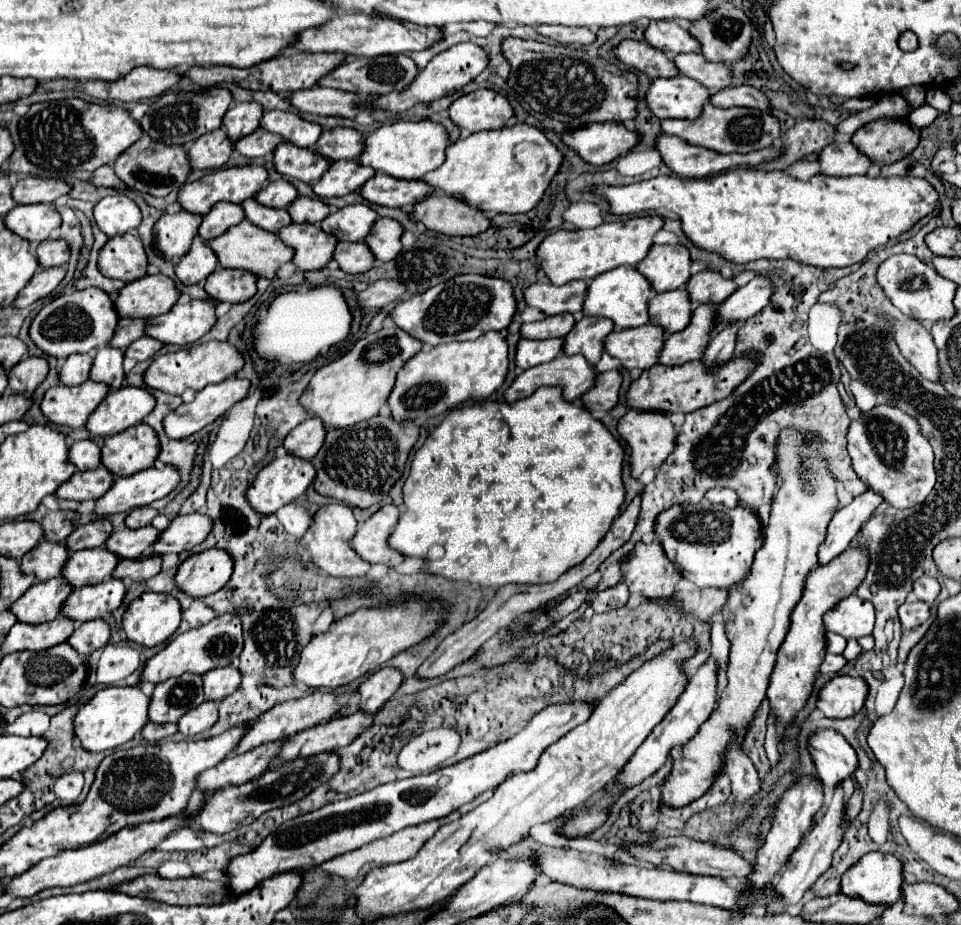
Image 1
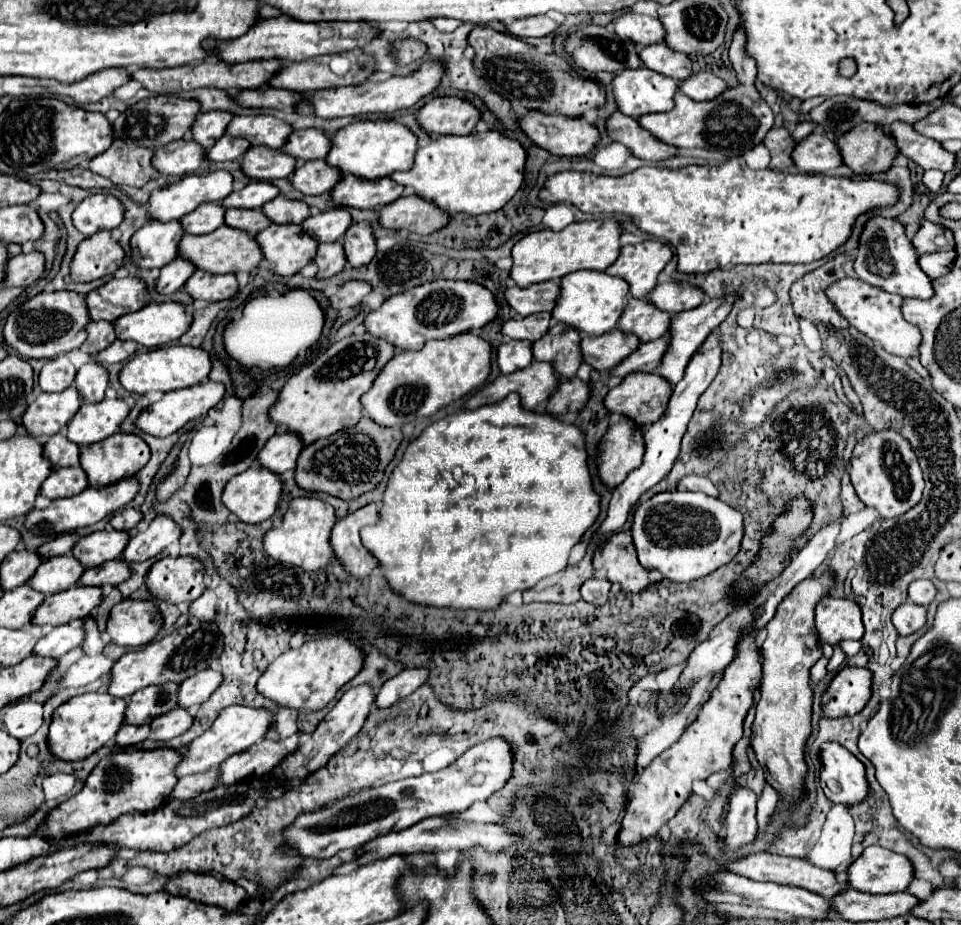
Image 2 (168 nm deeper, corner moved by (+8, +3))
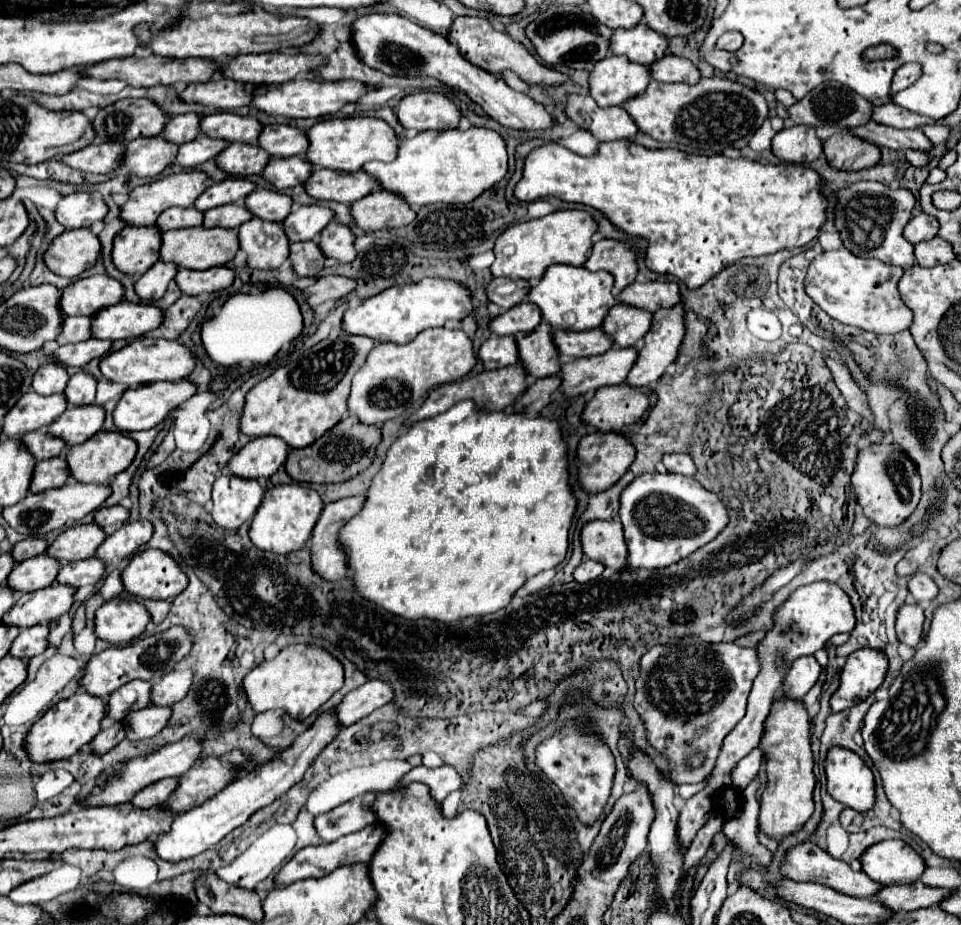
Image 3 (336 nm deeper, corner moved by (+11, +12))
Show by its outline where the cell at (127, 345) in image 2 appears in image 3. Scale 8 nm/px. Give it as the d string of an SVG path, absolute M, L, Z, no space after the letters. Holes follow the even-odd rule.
M89 338L89 340L85 340L85 342L59 346L59 348L53 352L53 358L55 358L59 364L63 364L63 366L83 368L89 360L107 354L109 348L111 348L111 342L101 342L101 340L97 340L97 338Z

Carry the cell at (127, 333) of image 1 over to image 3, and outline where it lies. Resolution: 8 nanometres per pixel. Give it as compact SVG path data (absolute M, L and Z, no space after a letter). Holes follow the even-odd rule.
M63 314L63 324L61 324L61 338L57 338L59 344L75 344L89 340L89 326L91 318L69 318Z

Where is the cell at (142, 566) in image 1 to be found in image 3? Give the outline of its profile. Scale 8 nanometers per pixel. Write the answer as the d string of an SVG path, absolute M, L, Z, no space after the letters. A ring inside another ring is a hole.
M87 558L79 562L67 562L61 566L61 572L57 574L59 584L67 584L73 588L95 584L105 572L105 564L99 558Z

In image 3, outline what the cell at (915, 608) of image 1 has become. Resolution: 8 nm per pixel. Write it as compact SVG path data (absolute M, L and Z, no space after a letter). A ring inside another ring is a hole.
M905 604L897 614L895 628L897 628L897 638L903 644L917 648L917 644L923 638L923 610L921 610L921 606Z

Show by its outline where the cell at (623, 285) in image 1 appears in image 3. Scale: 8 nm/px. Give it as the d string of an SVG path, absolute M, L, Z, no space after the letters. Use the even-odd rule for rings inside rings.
M553 264L545 270L539 284L535 284L529 290L527 300L539 306L541 316L553 328L581 332L581 330L593 330L593 328L601 326L605 314L617 302L611 294L611 288L613 288L613 276L605 274L603 270L589 272L585 268Z

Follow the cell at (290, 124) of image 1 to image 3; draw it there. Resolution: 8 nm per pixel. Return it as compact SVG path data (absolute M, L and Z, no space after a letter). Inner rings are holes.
M217 112L203 116L199 122L199 132L209 138L219 138L225 142L257 144L257 134L261 124L253 116L237 116L229 112Z

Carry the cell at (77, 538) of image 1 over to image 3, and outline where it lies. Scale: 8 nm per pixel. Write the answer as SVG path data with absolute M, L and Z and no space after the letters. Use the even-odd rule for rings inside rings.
M25 538L25 540L11 546L11 556L13 556L15 562L23 562L27 558L43 554L45 548L47 548L45 540L41 540L41 538Z

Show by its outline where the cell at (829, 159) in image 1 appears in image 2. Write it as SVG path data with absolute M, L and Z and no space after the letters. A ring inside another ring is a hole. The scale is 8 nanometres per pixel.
M812 133L798 143L792 159L804 173L828 173L842 165L842 155L836 141L828 139L824 133Z

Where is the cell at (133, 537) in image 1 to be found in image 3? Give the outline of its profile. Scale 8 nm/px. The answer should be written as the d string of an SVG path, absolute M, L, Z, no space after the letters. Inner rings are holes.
M97 524L87 526L71 526L61 532L53 544L47 546L45 554L59 560L61 564L77 562L93 556L93 550L105 540L103 530Z

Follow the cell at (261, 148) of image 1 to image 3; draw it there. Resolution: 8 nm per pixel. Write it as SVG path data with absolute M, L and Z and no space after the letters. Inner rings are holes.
M199 134L195 140L181 144L175 156L175 162L183 168L195 168L211 158L217 156L217 152L221 152L221 148L225 148L227 144L217 142L213 138L205 138L205 134Z

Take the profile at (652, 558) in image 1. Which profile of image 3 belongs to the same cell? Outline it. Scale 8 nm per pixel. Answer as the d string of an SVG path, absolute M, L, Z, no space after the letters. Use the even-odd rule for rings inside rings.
M591 520L581 530L583 554L601 562L605 568L623 570L627 562L627 546L619 520Z

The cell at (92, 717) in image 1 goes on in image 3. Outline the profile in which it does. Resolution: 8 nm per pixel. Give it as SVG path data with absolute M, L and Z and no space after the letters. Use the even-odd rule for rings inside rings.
M77 692L67 700L57 702L55 708L49 708L27 732L23 738L23 750L33 762L53 762L63 760L73 754L85 744L89 744L97 732L101 730L101 720L105 718L107 702L103 698L93 698L91 694Z

